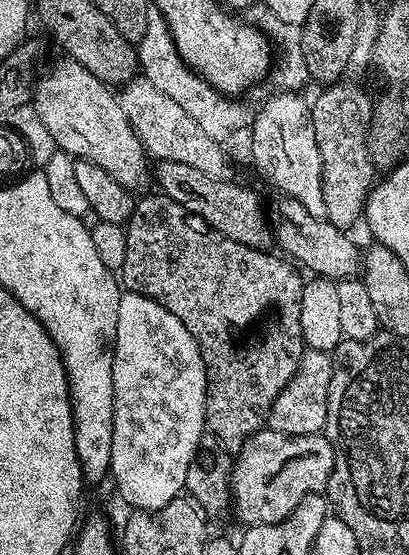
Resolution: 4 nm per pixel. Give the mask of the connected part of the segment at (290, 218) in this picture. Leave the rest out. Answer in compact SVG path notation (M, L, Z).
M283 196L277 199L272 210L270 206L272 237L275 245L280 245L279 249L293 263L299 264L305 271L312 270L308 272L313 275L333 280L354 278L361 273L362 250L361 247L356 247L356 242L348 235L351 233L347 229L334 225L325 217L310 216L310 212L306 212L298 200Z

